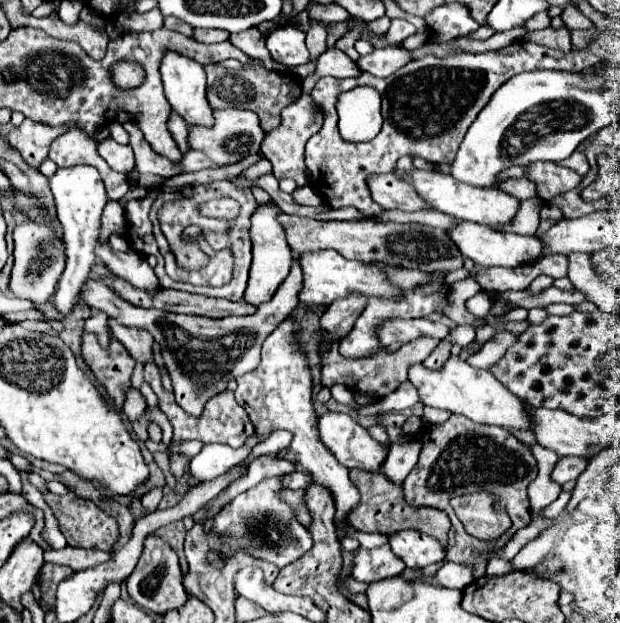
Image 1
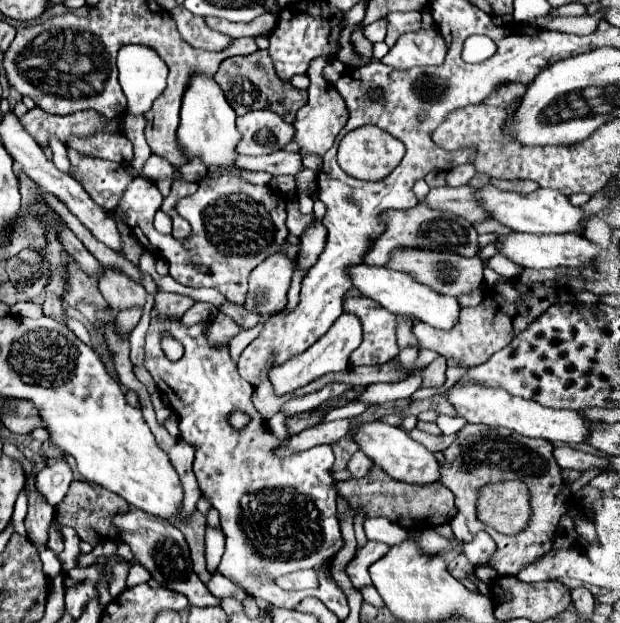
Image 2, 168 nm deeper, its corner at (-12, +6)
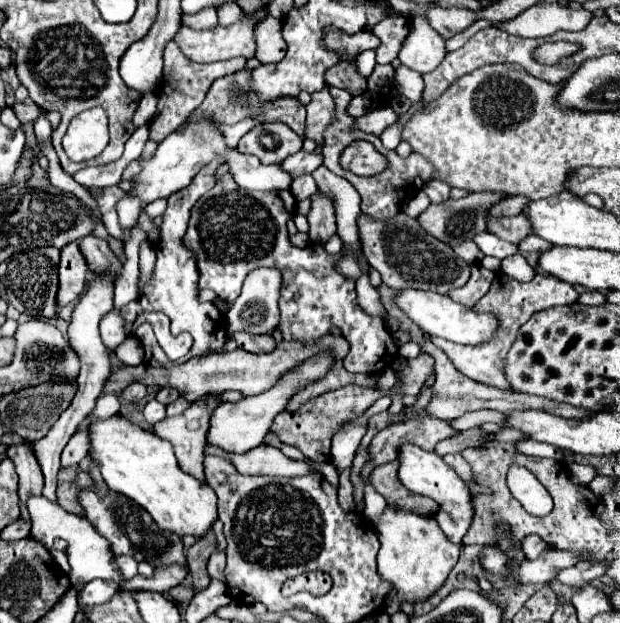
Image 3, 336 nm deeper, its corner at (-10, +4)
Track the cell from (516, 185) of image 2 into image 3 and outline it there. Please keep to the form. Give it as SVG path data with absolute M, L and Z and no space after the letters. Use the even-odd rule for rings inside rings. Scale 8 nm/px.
M508 195L504 199L500 199L496 205L492 205L492 215L518 215L522 213L522 209L526 209L526 203L530 201L530 197L526 195Z

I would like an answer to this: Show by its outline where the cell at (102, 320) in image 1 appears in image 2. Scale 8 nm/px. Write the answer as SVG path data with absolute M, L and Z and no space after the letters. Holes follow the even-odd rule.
M138 307L132 309L132 311L120 311L118 327L122 327L122 331L126 333L126 331L130 331L130 329L134 329L138 325L140 317L142 317L142 309L138 309Z

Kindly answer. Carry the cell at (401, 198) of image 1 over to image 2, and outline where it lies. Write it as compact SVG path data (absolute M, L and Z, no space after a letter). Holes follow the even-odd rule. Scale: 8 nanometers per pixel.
M468 185L430 189L424 203L428 207L436 207L440 211L452 211L452 213L468 219L470 223L482 223L482 221L490 219L488 211L484 211L480 207L480 203L476 203L476 193Z

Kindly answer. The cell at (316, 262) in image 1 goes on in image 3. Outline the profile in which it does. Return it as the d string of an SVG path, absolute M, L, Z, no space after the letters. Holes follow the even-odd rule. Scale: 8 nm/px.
M398 289L394 297L396 305L412 319L424 333L444 337L454 343L466 343L476 345L482 341L488 341L494 335L494 329L498 327L498 319L494 315L482 315L474 313L472 309L458 305L446 295L438 295L434 291L422 291L422 289Z

